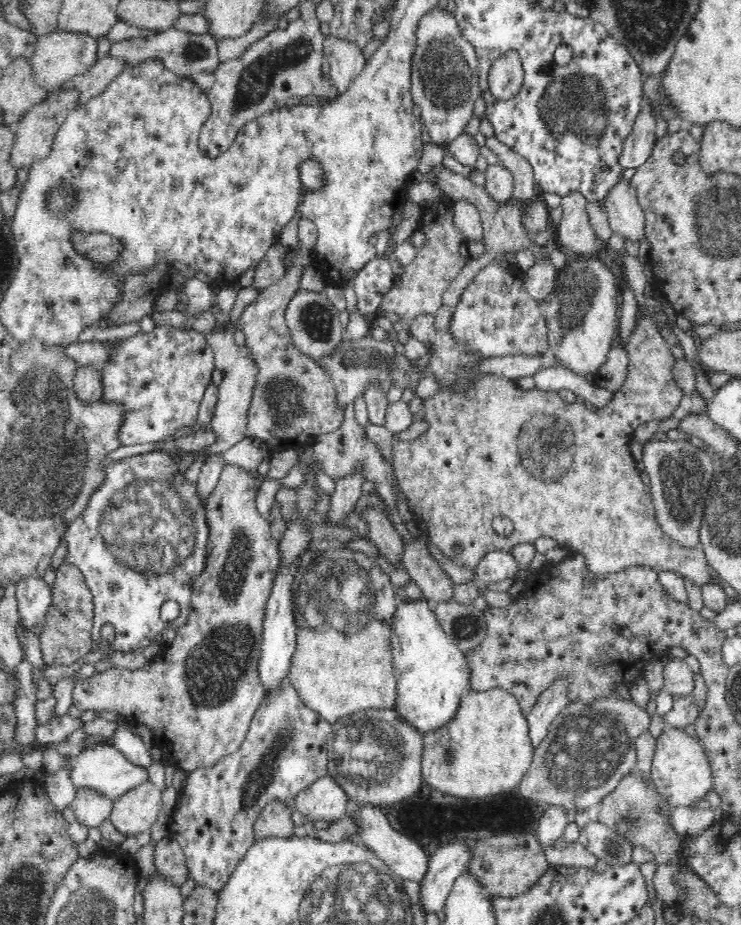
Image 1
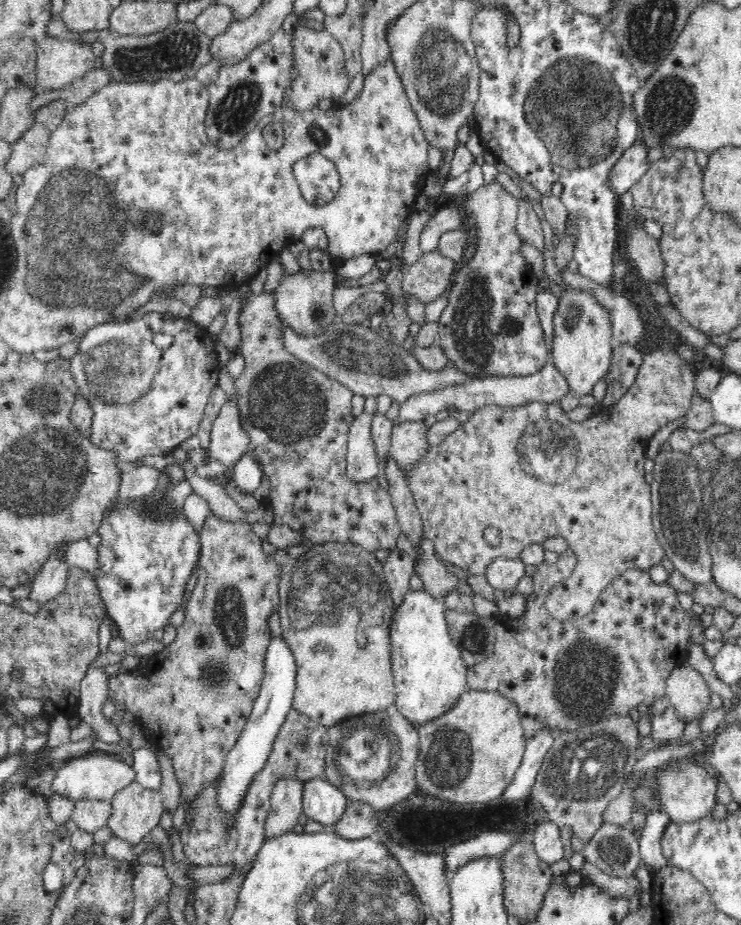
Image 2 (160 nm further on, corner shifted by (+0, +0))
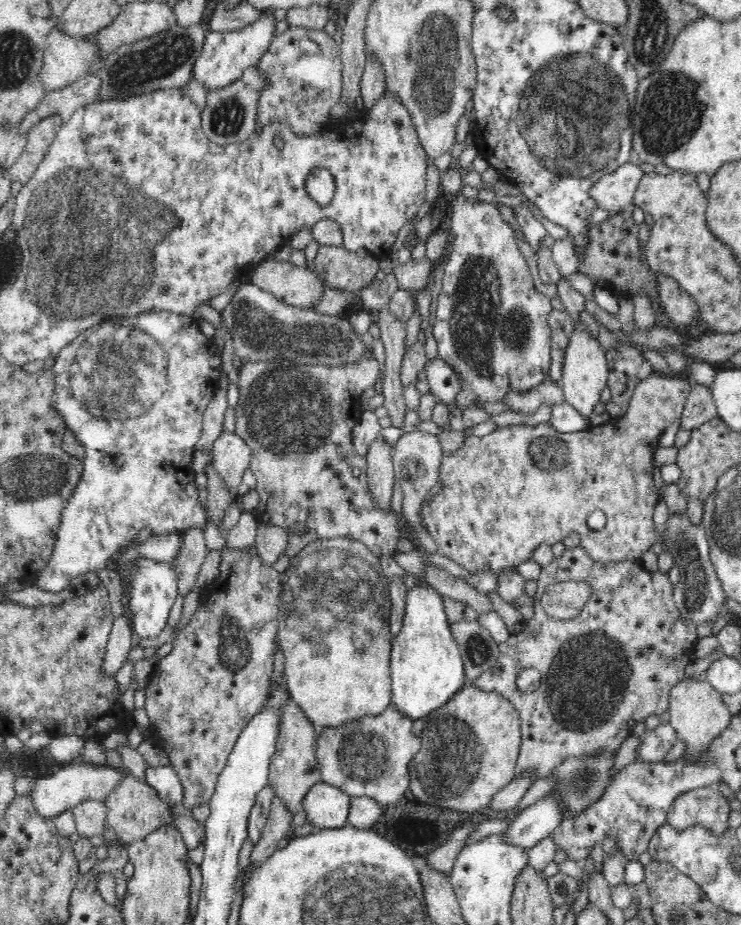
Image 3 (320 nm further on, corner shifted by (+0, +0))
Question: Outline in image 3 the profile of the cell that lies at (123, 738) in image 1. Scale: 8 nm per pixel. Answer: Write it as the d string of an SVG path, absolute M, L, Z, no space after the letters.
M172 766L147 767L146 784L150 785L169 807L184 800L184 787Z

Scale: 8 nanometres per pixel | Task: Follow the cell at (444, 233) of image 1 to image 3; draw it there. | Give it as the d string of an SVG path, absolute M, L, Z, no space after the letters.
M428 258L408 263L396 263L394 273L400 288L414 294L424 289L428 286L428 281L432 282L431 272L434 270L435 263Z

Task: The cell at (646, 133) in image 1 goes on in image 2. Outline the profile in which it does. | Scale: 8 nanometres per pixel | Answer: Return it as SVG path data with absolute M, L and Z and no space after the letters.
M640 136L624 150L610 174L610 185L616 195L622 196L628 192L644 176L649 169L647 154L646 141Z

